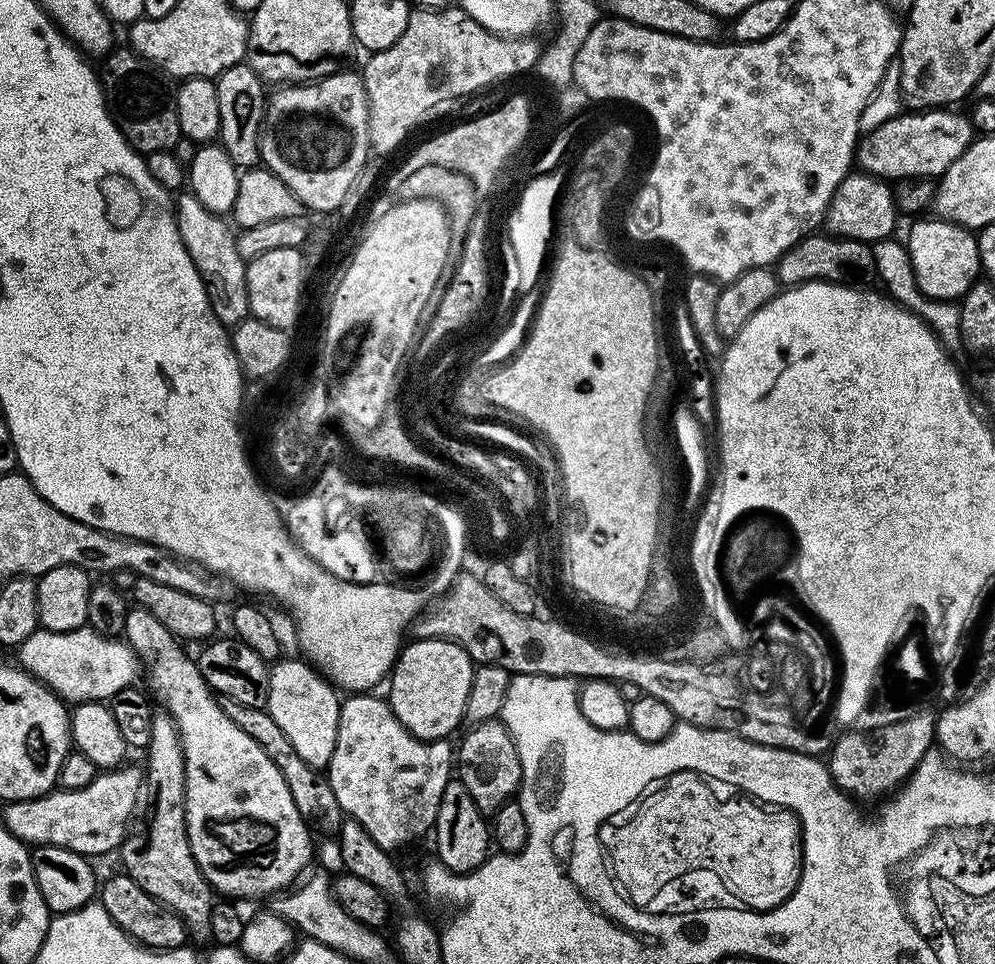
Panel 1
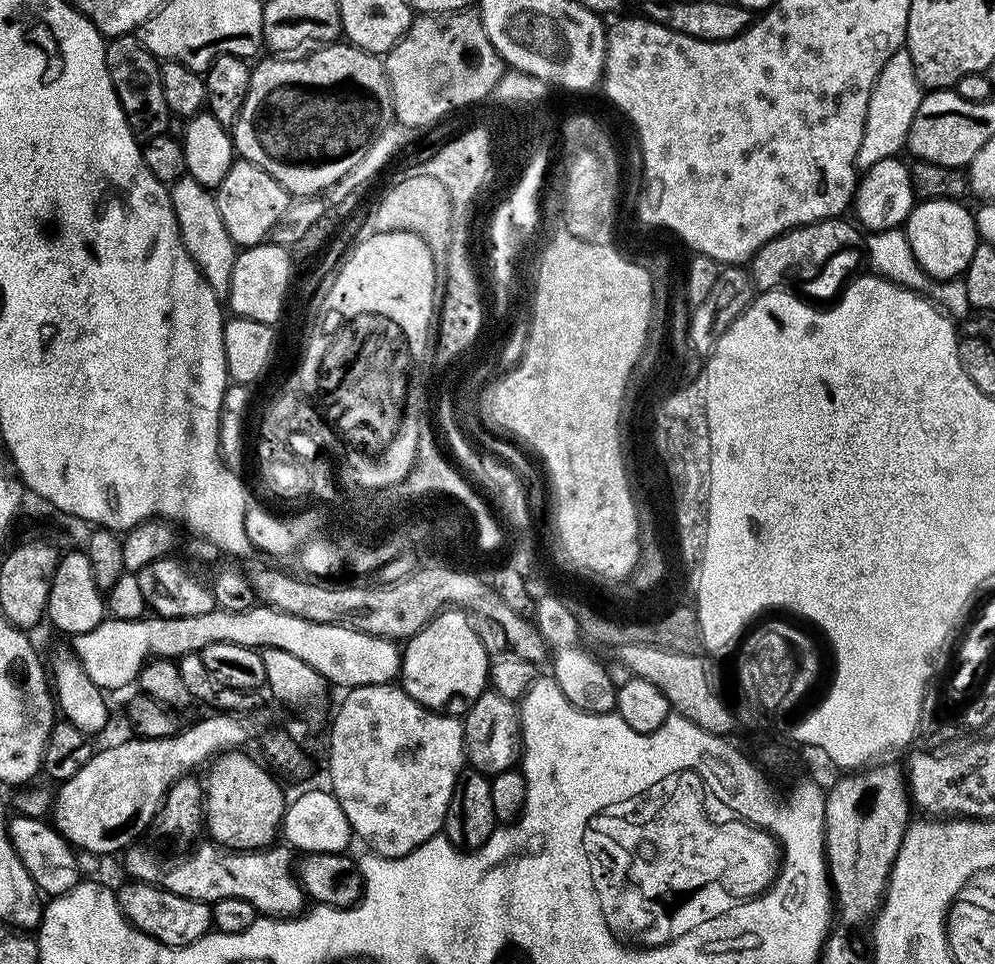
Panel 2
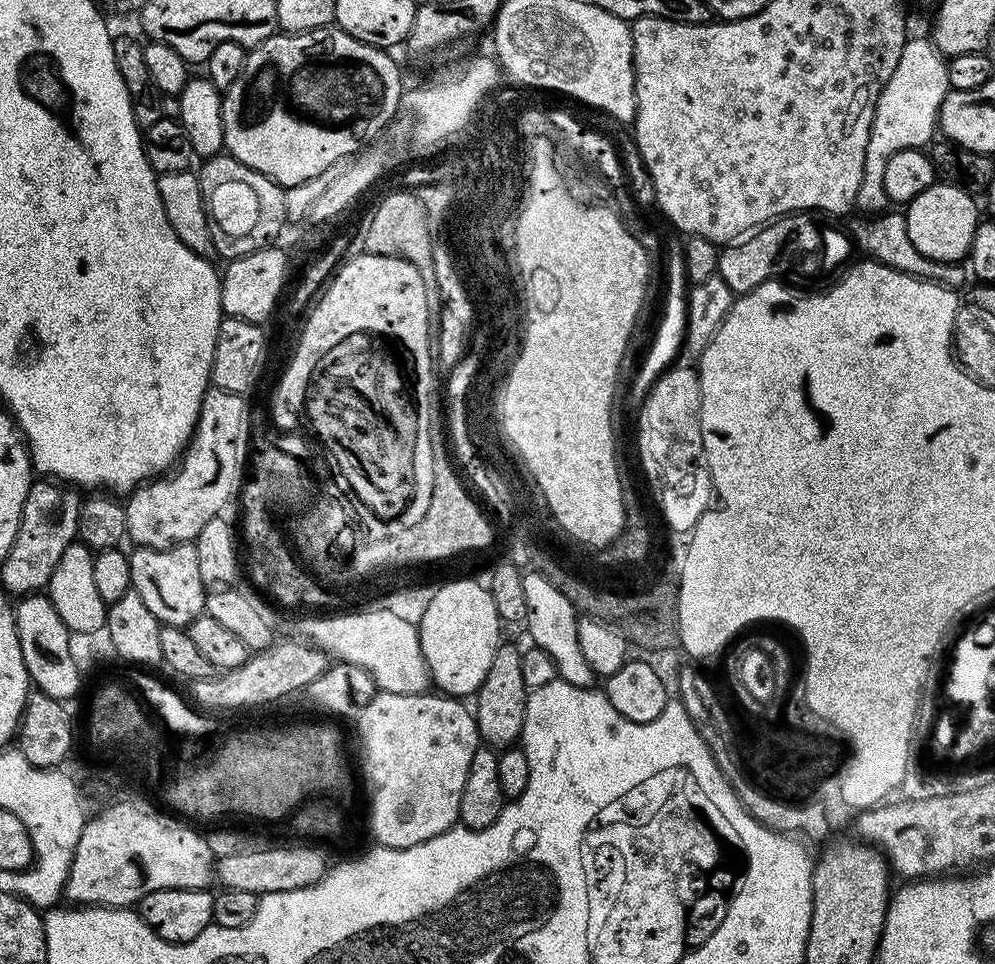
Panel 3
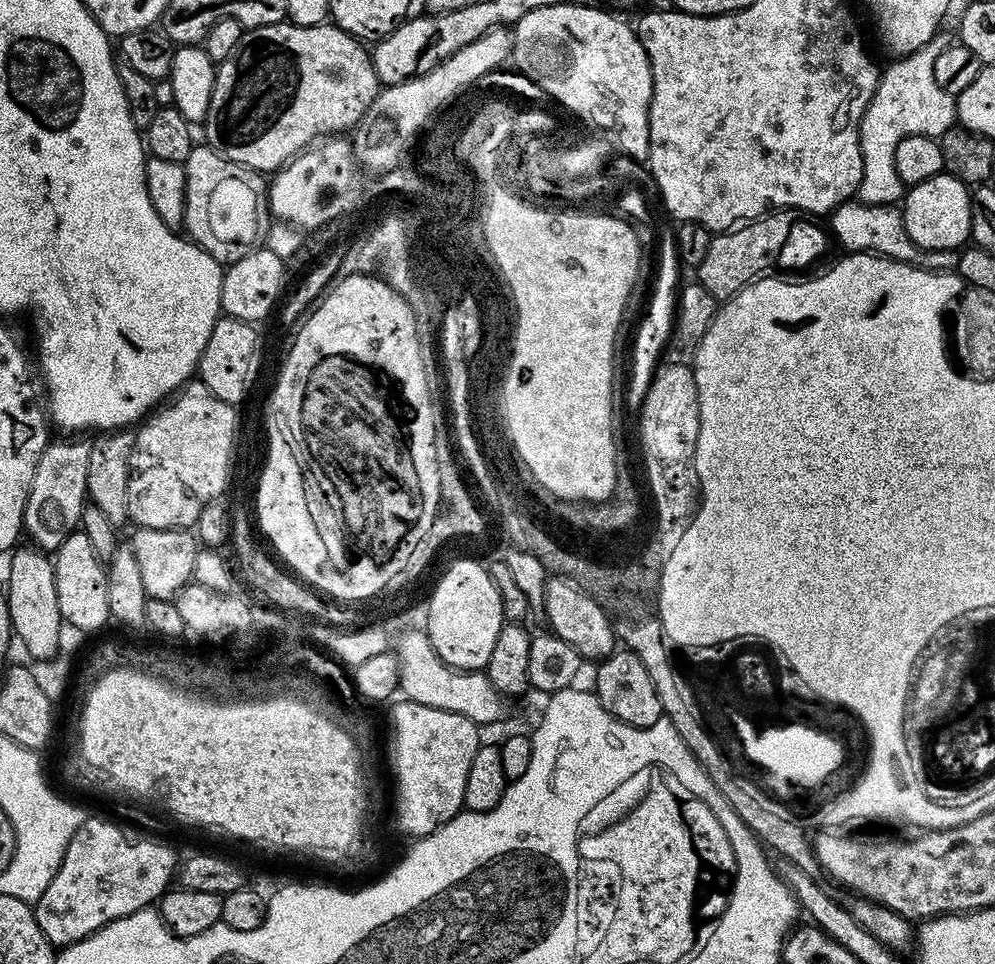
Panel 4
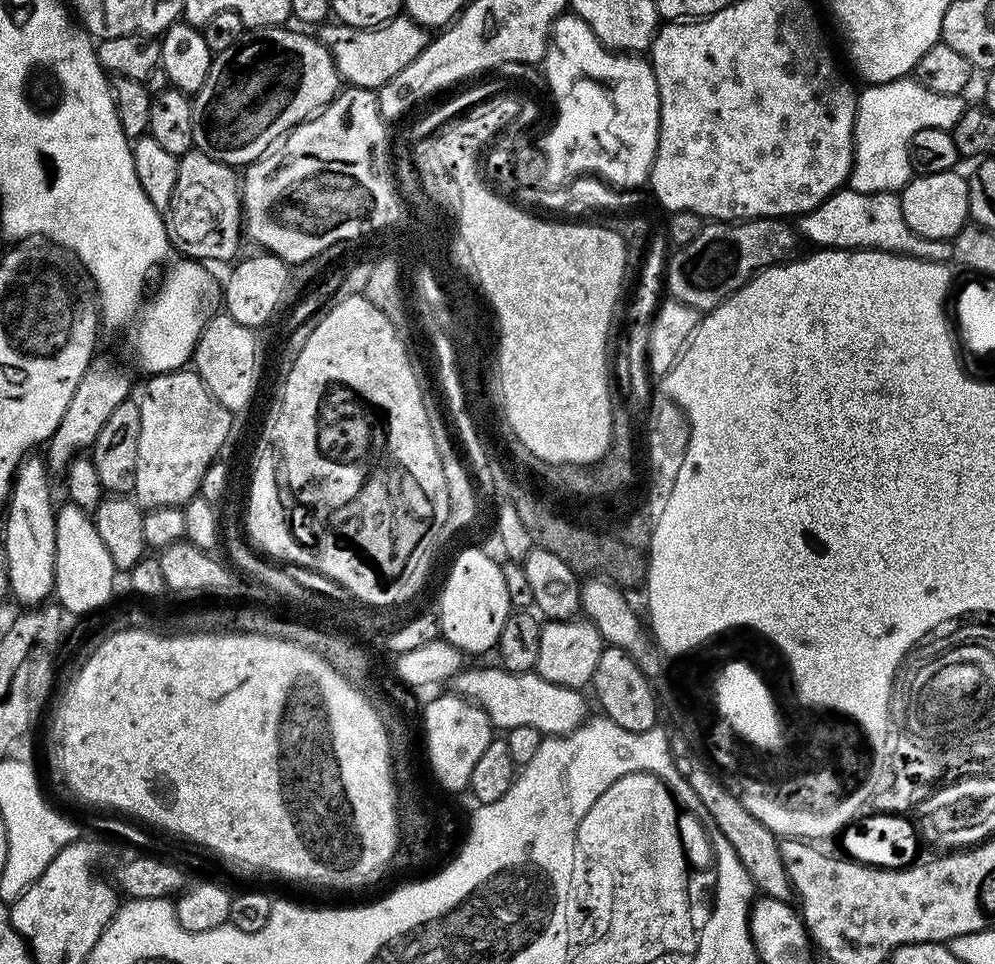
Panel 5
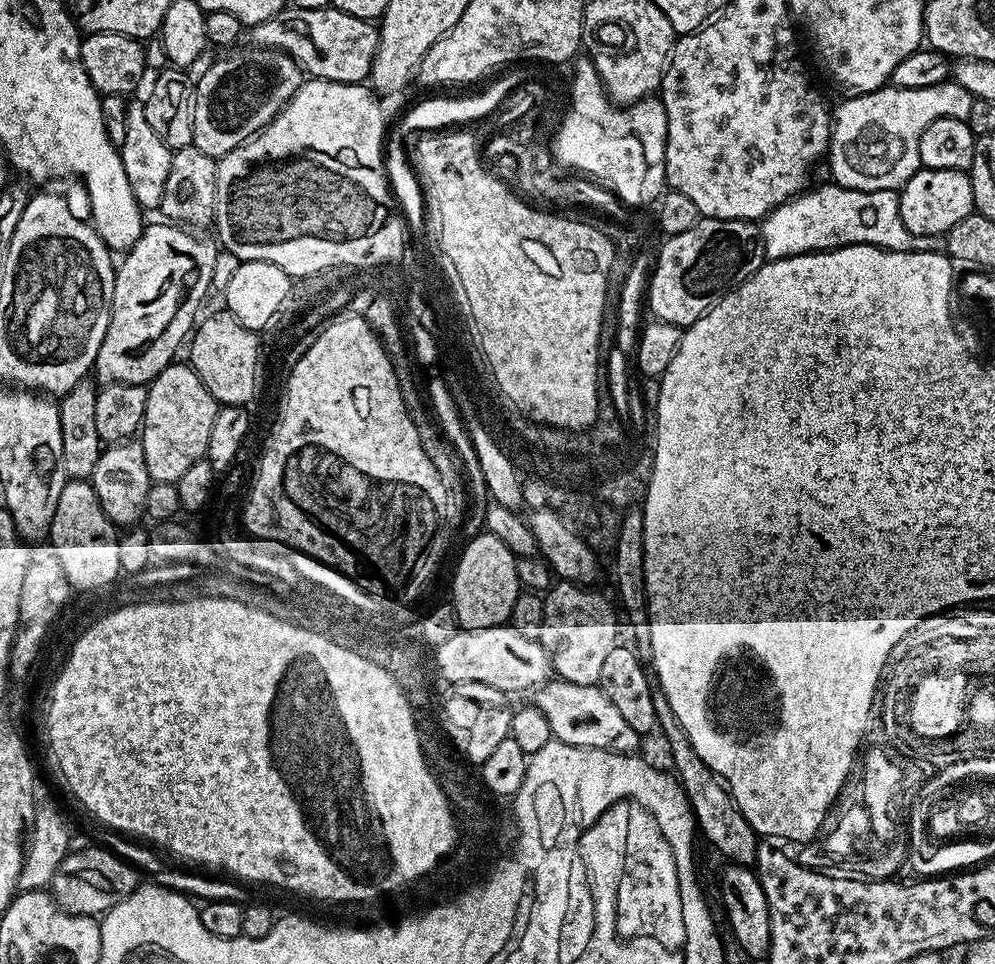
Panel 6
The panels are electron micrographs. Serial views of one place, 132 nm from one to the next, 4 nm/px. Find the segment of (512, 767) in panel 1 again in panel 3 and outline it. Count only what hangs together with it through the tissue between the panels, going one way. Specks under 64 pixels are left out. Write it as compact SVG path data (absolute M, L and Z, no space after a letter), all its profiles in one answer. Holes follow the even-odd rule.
M508 642L501 643L494 654L494 662L490 662L490 671L474 697L476 728L487 747L497 750L511 748L523 737L529 691L522 678L521 649Z

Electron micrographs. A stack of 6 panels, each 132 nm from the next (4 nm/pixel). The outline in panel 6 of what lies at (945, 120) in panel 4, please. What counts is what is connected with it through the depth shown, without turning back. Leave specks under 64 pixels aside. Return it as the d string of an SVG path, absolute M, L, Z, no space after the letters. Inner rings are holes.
M945 82L938 86L926 86L922 90L906 90L885 86L877 92L862 92L853 95L852 100L844 100L840 105L835 105L832 118L832 143L826 157L826 165L832 171L831 179L838 186L850 190L890 190L896 192L904 187L915 172L919 172L920 139L930 126L938 118L958 118L967 120L970 114L973 96L966 89L955 82Z

